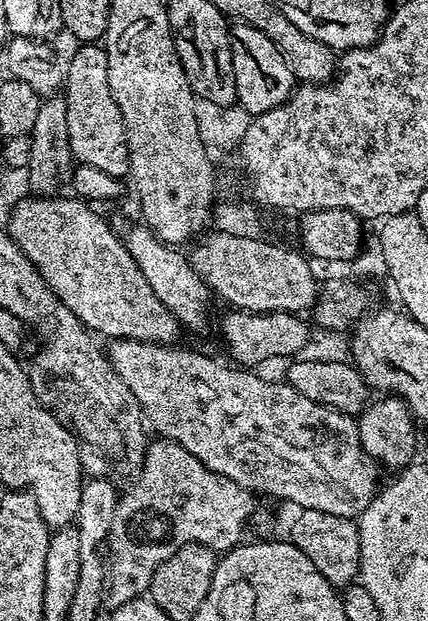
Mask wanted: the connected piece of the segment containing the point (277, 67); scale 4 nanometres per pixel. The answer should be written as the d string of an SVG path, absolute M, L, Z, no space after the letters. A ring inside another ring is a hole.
M238 21L230 24L231 63L235 67L235 91L237 105L245 108L249 115L266 113L279 107L292 95L295 88L295 78L291 67L287 67L283 55L279 55L279 47L267 39L263 31Z

